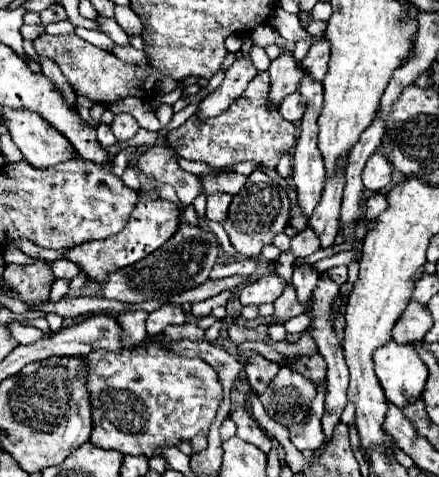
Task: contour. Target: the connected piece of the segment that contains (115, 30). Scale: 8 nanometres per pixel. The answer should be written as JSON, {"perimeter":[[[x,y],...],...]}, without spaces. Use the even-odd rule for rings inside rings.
{"perimeter":[[[98,17],[98,23],[102,23],[104,33],[106,33],[116,45],[122,45],[122,47],[128,47],[128,45],[130,45],[128,35],[122,31],[122,27],[120,27],[114,19],[102,19],[102,17]]]}

